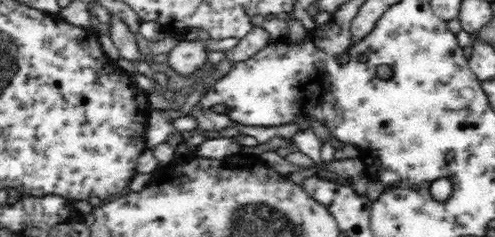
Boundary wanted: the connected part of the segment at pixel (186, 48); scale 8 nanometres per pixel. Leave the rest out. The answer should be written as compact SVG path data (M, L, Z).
M195 39L179 41L177 46L168 52L167 64L179 74L193 74L195 70L201 70L207 62L206 41Z

